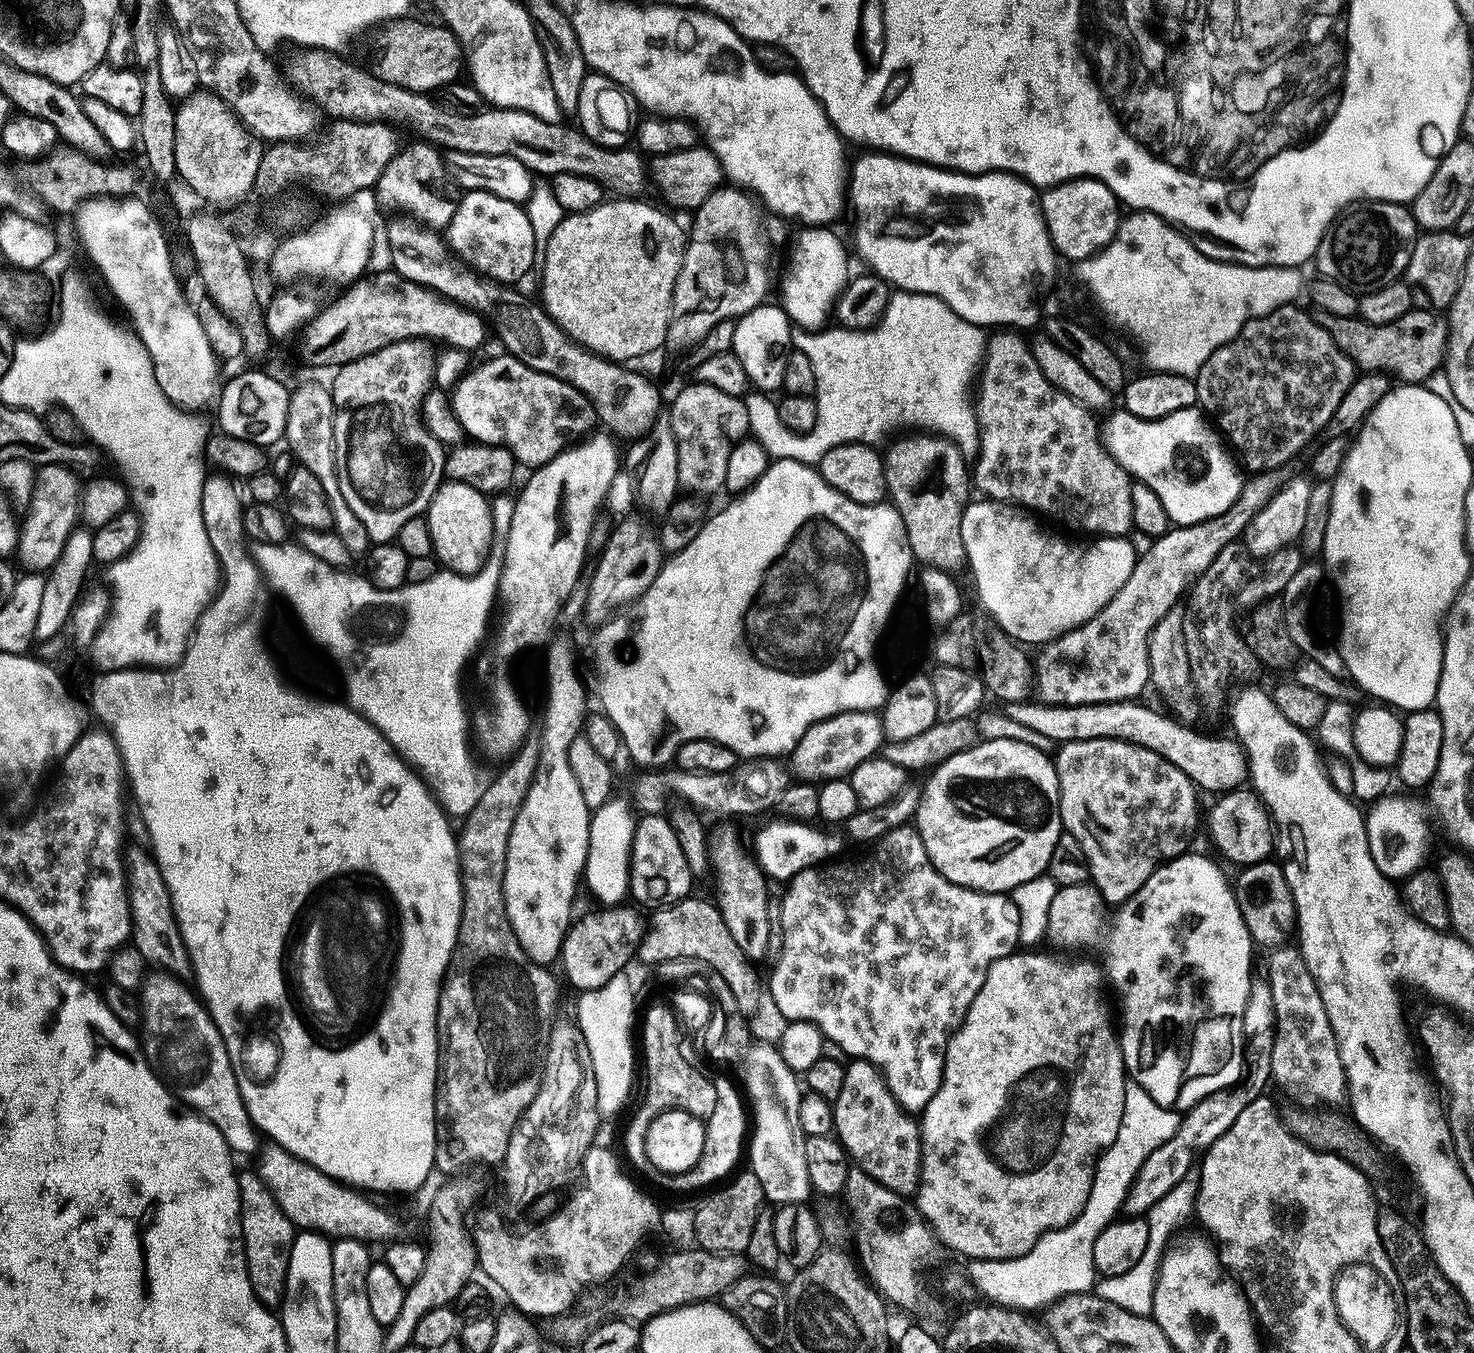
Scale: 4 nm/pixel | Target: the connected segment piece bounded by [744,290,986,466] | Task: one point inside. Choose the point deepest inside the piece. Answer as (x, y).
(914, 367)

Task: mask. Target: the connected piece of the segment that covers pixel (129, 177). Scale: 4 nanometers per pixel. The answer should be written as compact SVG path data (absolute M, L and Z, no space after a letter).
M73 150L53 151L51 154L37 159L36 188L34 192L45 205L48 204L58 212L75 213L85 201L101 198L124 198L129 195L128 187L135 182L136 176L128 168L115 168L112 162L105 163L86 153Z

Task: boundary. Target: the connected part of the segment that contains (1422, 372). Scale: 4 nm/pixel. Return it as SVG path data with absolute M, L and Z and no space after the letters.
M1316 308L1318 326L1334 338L1338 350L1346 354L1361 373L1387 372L1405 384L1420 384L1441 371L1448 351L1448 321L1436 310L1413 310L1394 322L1371 324L1359 315L1339 316Z

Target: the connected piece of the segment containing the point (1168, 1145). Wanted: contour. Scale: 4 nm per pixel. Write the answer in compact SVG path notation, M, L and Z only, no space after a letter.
M1271 1027L1258 1029L1249 1038L1248 1049L1243 1049L1242 1055L1246 1067L1239 1081L1225 1091L1215 1092L1202 1098L1197 1104L1187 1109L1183 1113L1175 1134L1166 1142L1162 1142L1162 1146L1158 1146L1158 1150L1154 1150L1150 1154L1150 1158L1146 1158L1146 1162L1140 1167L1136 1180L1132 1183L1132 1189L1128 1191L1128 1197L1124 1199L1123 1211L1128 1216L1144 1216L1159 1199L1169 1194L1174 1186L1188 1178L1198 1157L1207 1152L1208 1147L1214 1141L1222 1138L1222 1134L1226 1134L1226 1130L1230 1130L1230 1126L1234 1126L1238 1114L1242 1114L1242 1110L1246 1110L1246 1106L1250 1106L1250 1102L1254 1102L1254 1098L1261 1096L1267 1089L1264 1087L1269 1087L1272 1075L1270 1070L1272 1033Z

